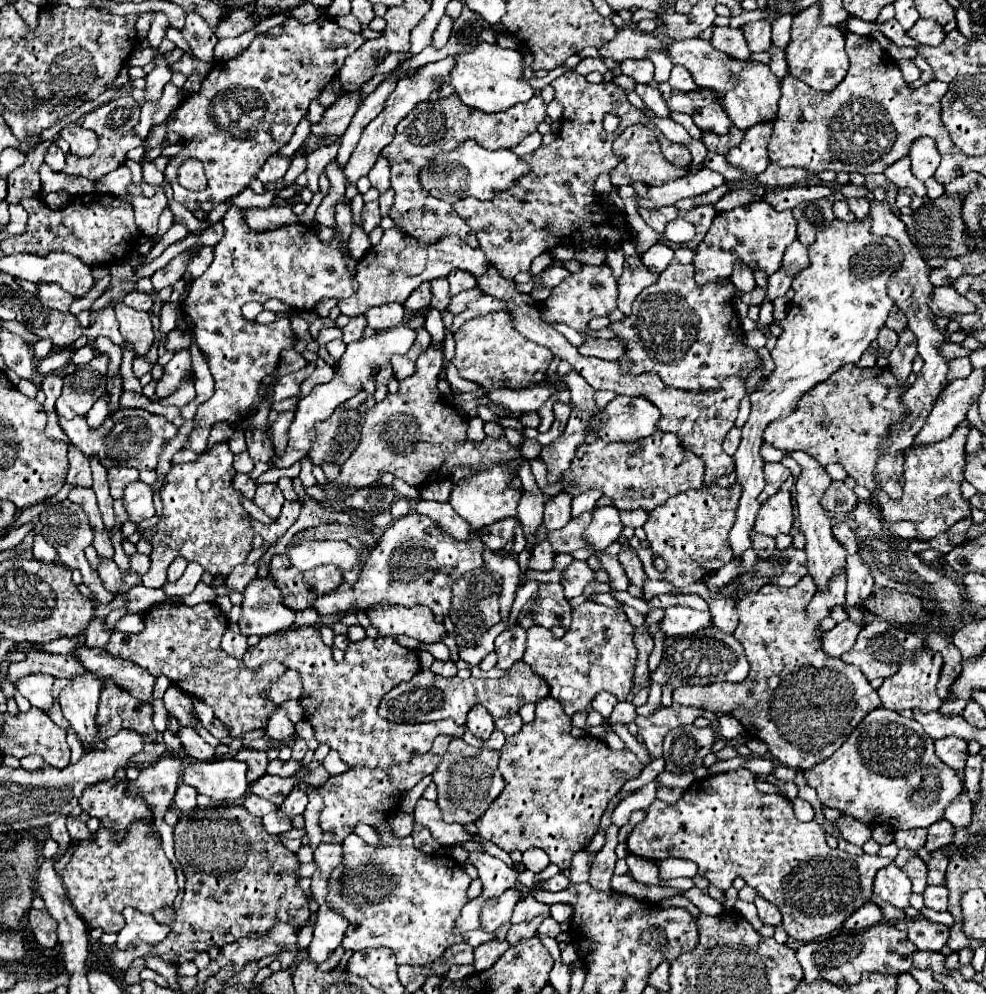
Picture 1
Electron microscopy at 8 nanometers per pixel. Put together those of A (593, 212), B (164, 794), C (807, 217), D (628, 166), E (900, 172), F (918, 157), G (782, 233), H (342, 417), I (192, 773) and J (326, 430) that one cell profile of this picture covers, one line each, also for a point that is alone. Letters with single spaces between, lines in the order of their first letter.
A
B
C
D
E
F
G
H J
I

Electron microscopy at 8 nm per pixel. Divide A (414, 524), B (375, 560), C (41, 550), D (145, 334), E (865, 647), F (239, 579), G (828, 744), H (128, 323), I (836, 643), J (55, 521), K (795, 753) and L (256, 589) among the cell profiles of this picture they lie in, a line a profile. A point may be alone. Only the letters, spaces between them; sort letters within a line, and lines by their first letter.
A B
C
D H
E
F
G K
I
J
L

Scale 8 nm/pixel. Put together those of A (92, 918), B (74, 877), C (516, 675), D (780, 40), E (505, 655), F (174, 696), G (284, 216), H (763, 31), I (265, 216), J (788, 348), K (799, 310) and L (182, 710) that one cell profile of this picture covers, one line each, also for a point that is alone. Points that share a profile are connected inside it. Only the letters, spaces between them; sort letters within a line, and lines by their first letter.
A B
C
D
E
F L
G I
H
J K

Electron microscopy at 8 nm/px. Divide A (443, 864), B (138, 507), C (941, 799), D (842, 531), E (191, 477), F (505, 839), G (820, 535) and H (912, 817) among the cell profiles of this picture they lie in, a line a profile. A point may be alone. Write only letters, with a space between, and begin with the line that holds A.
A
B
C H
D
E
F
G

